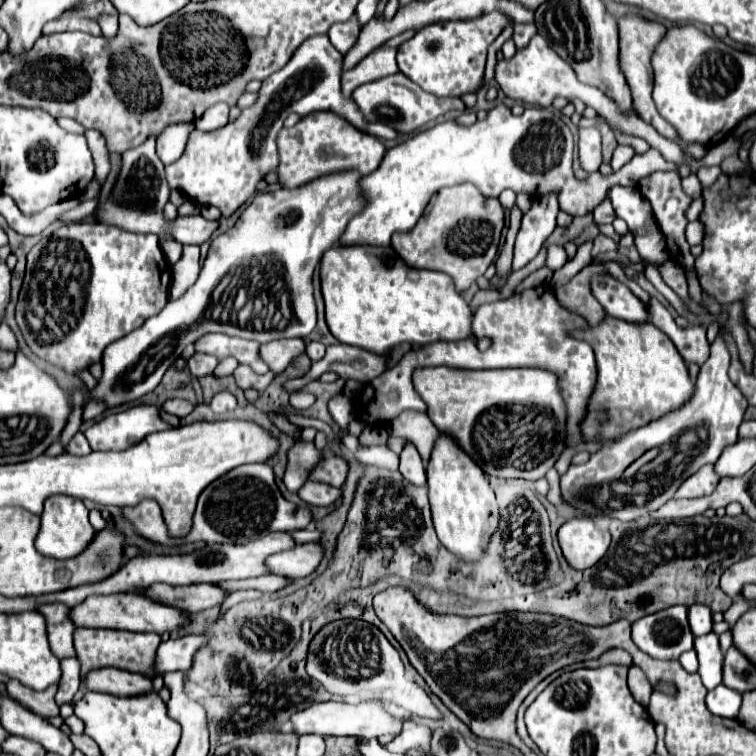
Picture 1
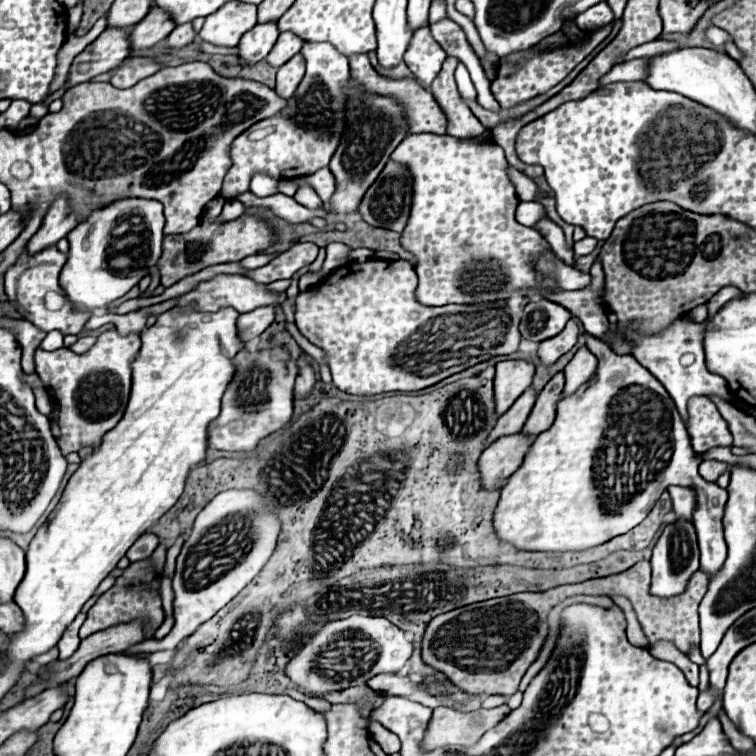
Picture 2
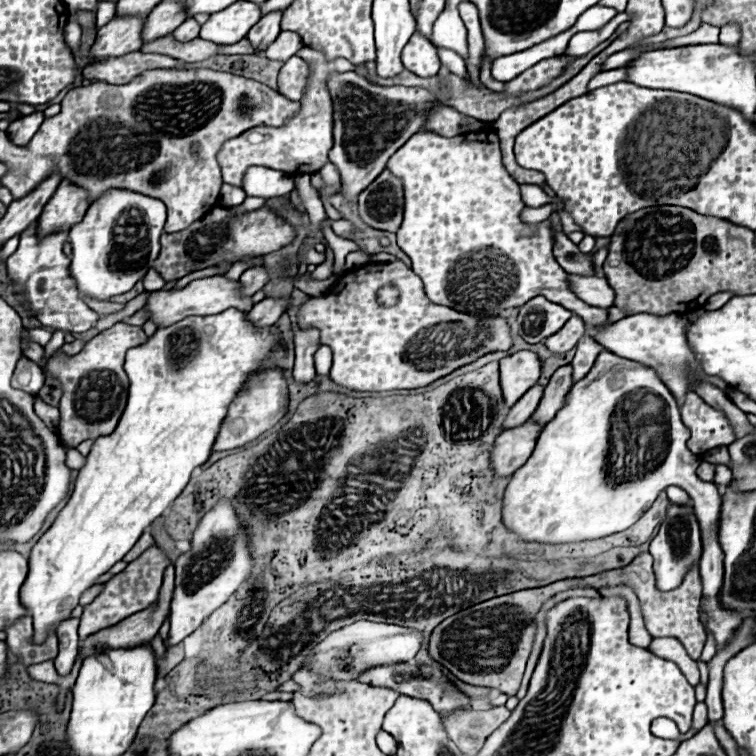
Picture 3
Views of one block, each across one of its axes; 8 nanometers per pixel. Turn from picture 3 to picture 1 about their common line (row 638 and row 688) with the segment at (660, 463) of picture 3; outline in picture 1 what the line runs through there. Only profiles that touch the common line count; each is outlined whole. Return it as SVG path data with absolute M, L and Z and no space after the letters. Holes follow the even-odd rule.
M724 684L716 686L706 696L708 710L722 718L736 718L740 712L740 704L742 704L742 694L726 688Z

